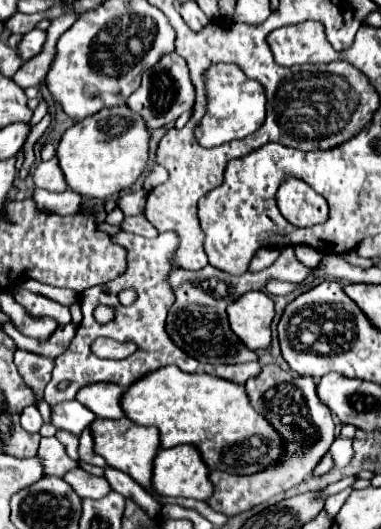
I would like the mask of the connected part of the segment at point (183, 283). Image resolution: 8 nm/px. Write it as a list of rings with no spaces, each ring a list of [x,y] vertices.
[[[294,247],[282,249],[280,257],[268,269],[264,269],[260,273],[244,273],[240,277],[226,275],[224,271],[218,271],[212,265],[206,265],[200,271],[174,269],[166,277],[166,281],[170,283],[170,289],[174,291],[174,297],[176,297],[168,311],[166,333],[182,351],[186,351],[190,357],[198,359],[200,363],[212,363],[212,365],[224,365],[224,363],[228,365],[230,363],[230,365],[234,365],[234,363],[258,361],[258,355],[254,351],[250,351],[230,329],[228,317],[226,317],[226,307],[248,291],[264,289],[264,285],[270,277],[290,281],[290,283],[302,283],[310,275],[314,275],[314,269],[304,267],[296,259]]]

